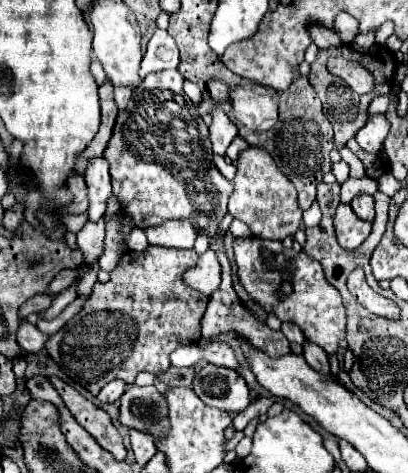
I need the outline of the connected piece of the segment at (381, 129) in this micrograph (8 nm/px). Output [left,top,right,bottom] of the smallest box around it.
[357,114,389,154]

